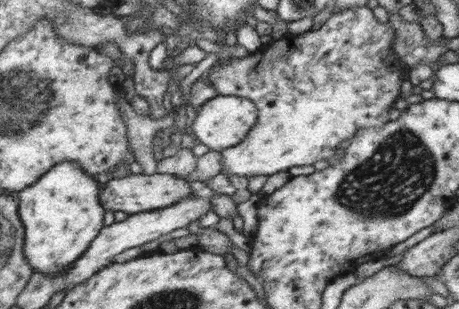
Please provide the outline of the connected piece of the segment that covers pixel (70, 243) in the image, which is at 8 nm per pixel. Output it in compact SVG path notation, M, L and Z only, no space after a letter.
M64 161L56 165L56 169L50 169L40 181L36 181L32 189L23 189L17 193L20 201L19 214L23 225L26 225L25 254L34 271L54 276L63 275L90 249L104 228L106 208L100 201L102 187L96 179L82 171L80 165L76 165L74 161Z

